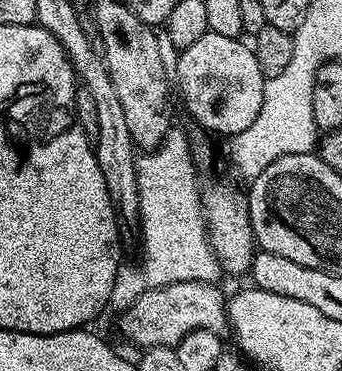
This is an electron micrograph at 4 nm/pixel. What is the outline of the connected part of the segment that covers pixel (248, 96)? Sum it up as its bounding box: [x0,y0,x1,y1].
[176,31,265,137]

